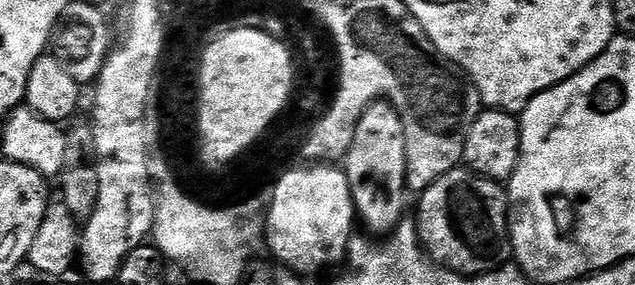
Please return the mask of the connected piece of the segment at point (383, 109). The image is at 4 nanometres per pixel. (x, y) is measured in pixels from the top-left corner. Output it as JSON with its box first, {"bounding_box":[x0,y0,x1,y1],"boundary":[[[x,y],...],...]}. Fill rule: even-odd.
{"bounding_box":[342,101,406,237],"boundary":[[[387,101],[371,103],[362,113],[352,134],[352,144],[342,160],[342,170],[350,181],[350,193],[359,222],[376,237],[396,230],[405,218],[406,133],[402,117]]]}

